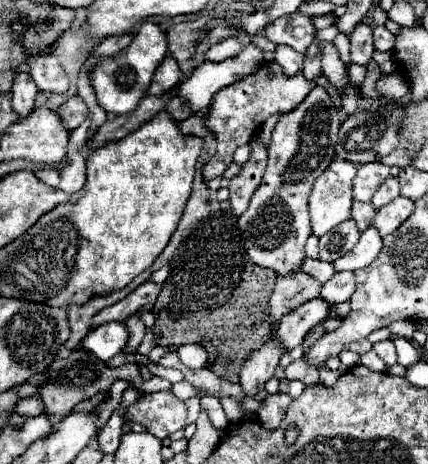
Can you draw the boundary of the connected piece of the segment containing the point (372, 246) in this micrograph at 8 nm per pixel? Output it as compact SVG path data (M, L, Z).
M369 226L361 234L357 246L351 252L347 252L345 256L335 260L335 264L333 264L335 270L357 270L357 268L369 266L377 258L379 250L381 250L381 244L383 244L383 238L379 236L377 228Z

